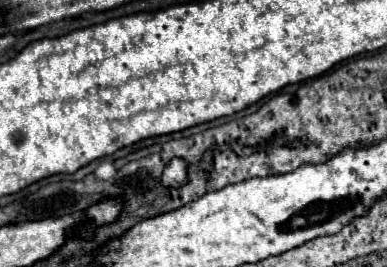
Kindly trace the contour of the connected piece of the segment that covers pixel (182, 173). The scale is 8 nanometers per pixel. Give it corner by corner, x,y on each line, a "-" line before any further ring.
172,159
162,179
166,179
170,187
174,187
174,183
182,183
182,179
186,179
186,163
182,163
182,159

